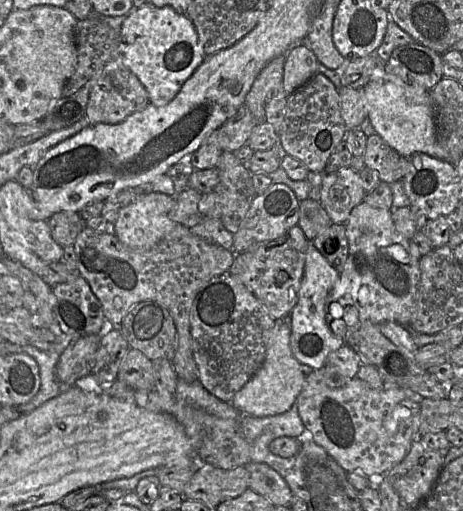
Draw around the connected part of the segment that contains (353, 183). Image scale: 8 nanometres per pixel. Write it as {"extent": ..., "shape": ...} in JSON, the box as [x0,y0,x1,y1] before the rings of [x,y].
{"extent":[319,166,365,225],"shape":[[[350,166],[324,173],[319,201],[333,224],[345,225],[351,210],[364,201],[365,195],[359,173]]]}

